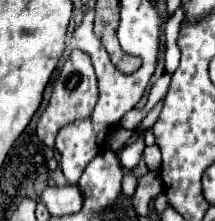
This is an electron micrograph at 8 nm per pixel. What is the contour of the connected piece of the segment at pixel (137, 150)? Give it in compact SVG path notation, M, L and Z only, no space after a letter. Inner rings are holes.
M135 127L135 135L137 135L139 140L131 143L129 148L124 148L121 153L119 153L121 165L123 169L128 172L133 171L136 168L141 160L141 156L145 148L145 131L143 131L143 129L139 129L139 127Z

